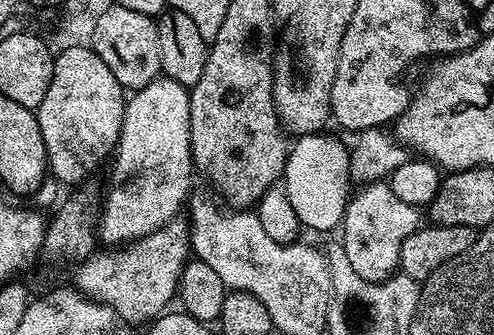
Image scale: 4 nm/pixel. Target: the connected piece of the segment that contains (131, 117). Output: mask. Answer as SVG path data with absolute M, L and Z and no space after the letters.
M163 74L156 77L155 80L151 80L146 86L135 89L127 97L124 106L124 121L122 122L122 130L120 131L120 140L117 142L114 155L111 157L110 165L112 169L108 172L108 188L103 189L102 192L102 211L98 216L98 236L101 241L104 240L105 245L108 246L123 246L125 244L131 244L137 240L141 240L144 236L154 234L154 230L158 230L162 226L166 226L172 220L177 219L181 215L180 207L185 207L186 201L189 199L192 188L192 172L194 173L194 165L192 163L192 135L190 134L190 108L192 106L192 97L189 89L180 85L178 82L172 80L168 76Z

